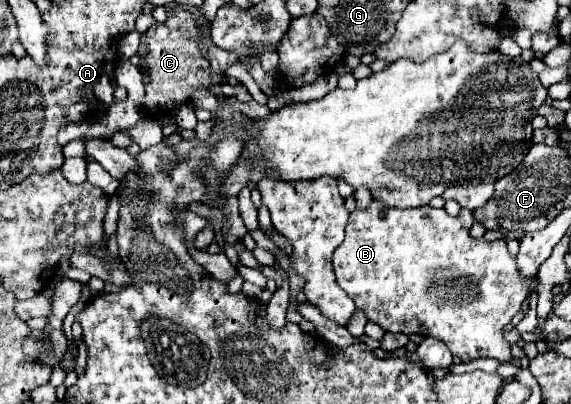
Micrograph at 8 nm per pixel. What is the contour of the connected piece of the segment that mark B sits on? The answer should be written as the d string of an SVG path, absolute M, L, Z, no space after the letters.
M376 201L368 209L354 209L346 225L346 237L332 257L336 283L354 299L356 307L362 309L370 321L376 321L386 331L438 337L462 361L494 357L506 363L512 355L510 343L502 337L502 327L520 311L532 287L532 279L520 275L516 257L510 255L504 239L490 243L484 239L474 241L468 233L472 223L474 217L470 209L462 209L458 217L450 217L444 209L434 207L382 209Z

